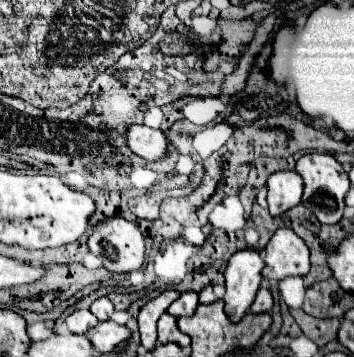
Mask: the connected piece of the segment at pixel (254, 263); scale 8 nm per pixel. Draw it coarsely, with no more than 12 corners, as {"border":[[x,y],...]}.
{"border":[[237,250],[225,268],[225,314],[237,322],[253,304],[265,260]]}

